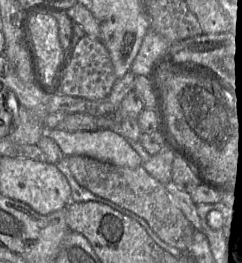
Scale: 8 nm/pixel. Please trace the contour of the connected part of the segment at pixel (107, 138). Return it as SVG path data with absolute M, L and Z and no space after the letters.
M97 128L95 131L81 132L48 129L45 135L57 143L66 157L87 156L131 169L143 165L143 160L129 141L110 129Z

